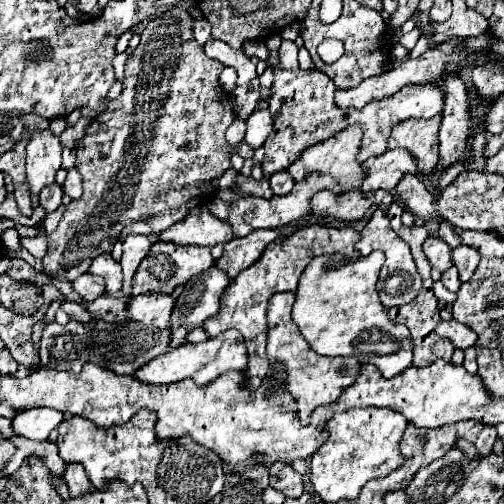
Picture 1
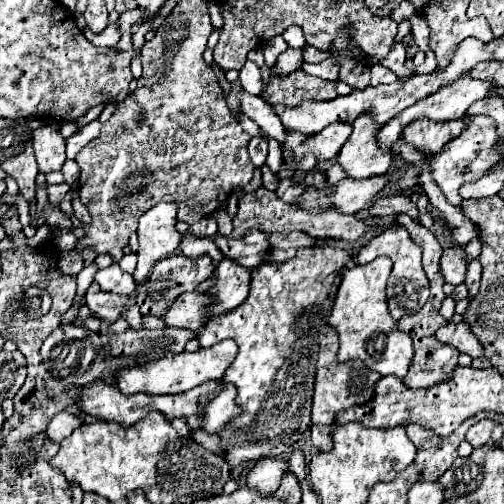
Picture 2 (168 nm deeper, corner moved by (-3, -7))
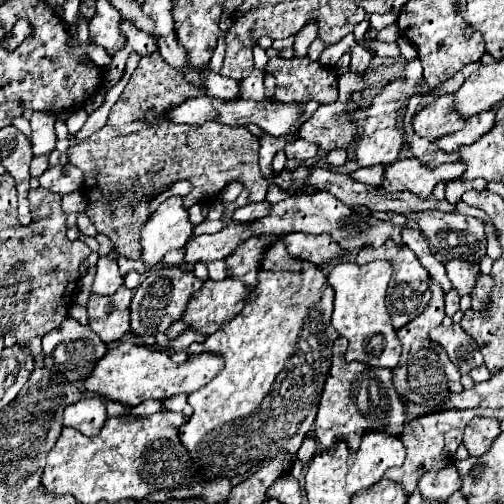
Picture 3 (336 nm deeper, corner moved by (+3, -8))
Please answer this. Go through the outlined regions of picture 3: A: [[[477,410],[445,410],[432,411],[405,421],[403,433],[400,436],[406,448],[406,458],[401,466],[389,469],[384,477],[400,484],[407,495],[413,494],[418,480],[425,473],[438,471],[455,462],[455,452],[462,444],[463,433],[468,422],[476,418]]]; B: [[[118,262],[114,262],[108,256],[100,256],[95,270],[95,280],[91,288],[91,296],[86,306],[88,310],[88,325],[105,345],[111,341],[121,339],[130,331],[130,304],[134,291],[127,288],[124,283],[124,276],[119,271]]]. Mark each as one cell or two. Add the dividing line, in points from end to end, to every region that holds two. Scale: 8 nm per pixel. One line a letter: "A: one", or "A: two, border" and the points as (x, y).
A: one
B: two, border (123, 285), (111, 294), (91, 293)

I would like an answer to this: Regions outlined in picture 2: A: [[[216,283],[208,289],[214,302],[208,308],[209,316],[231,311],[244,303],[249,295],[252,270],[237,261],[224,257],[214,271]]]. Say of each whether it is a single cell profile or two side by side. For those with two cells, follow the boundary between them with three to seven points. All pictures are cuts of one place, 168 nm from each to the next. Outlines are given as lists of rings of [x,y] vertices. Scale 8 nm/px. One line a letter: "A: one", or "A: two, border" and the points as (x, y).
A: one

